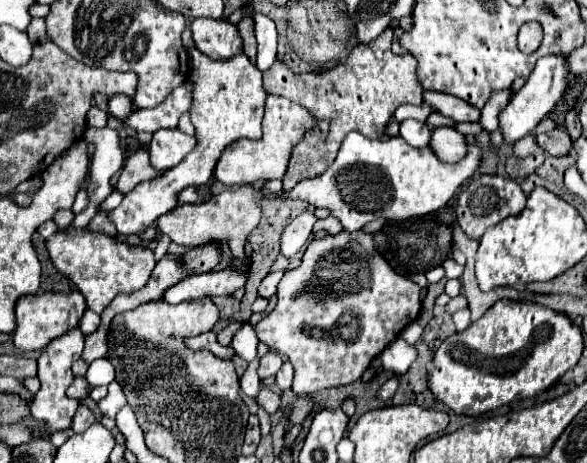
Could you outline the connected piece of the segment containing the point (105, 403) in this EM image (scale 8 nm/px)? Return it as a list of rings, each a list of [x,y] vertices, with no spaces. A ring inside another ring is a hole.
[[[113,380],[113,382],[109,384],[109,394],[99,402],[99,410],[101,410],[103,414],[115,418],[117,410],[119,410],[121,406],[125,406],[125,404],[127,404],[127,400],[125,400],[125,396],[123,396],[123,392],[121,392],[121,384],[119,384],[117,380]]]

